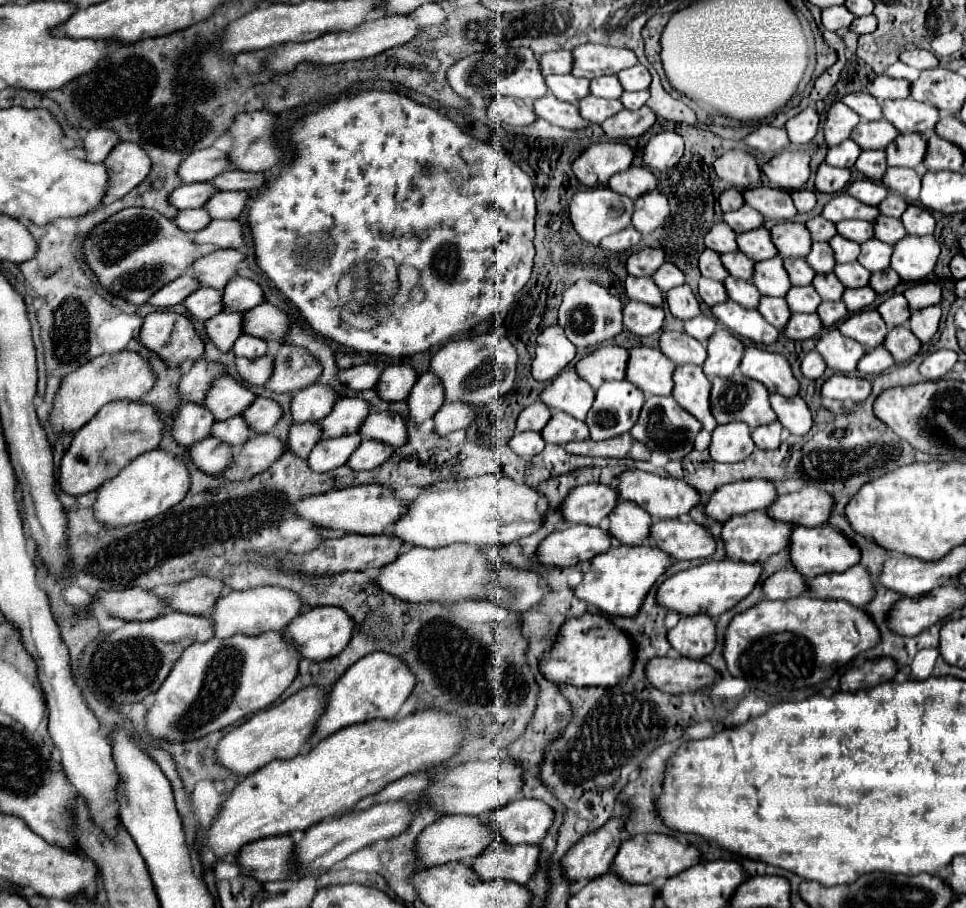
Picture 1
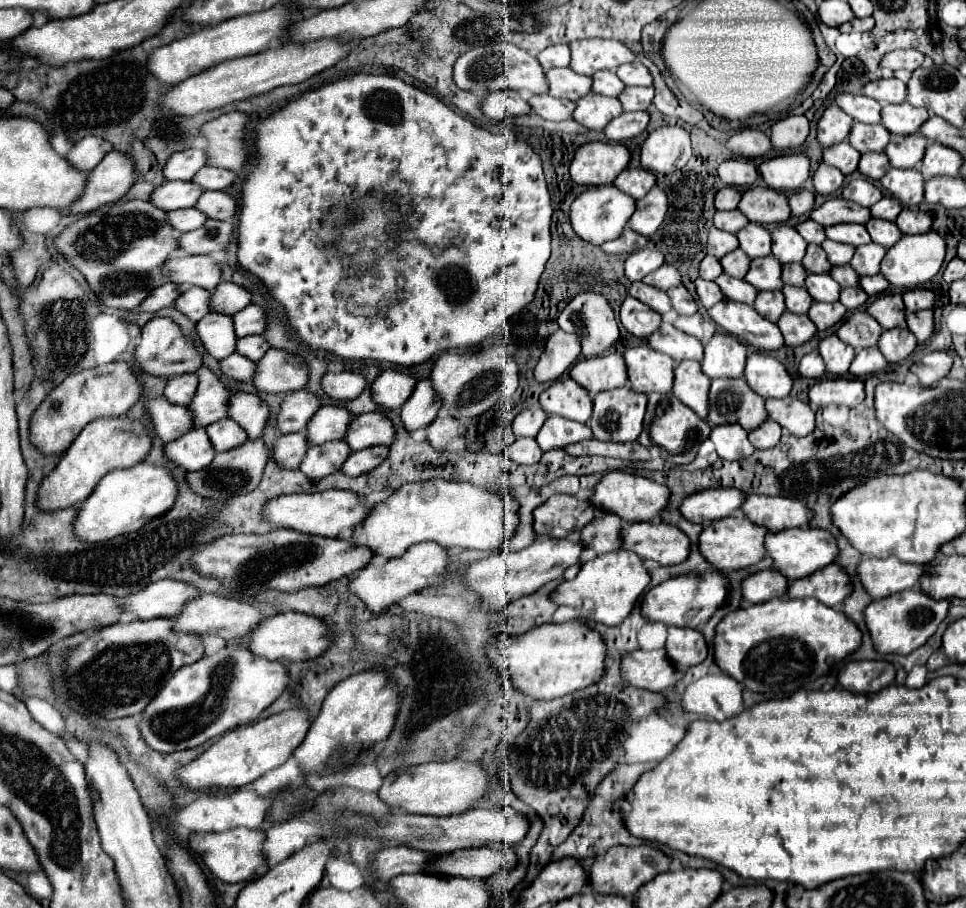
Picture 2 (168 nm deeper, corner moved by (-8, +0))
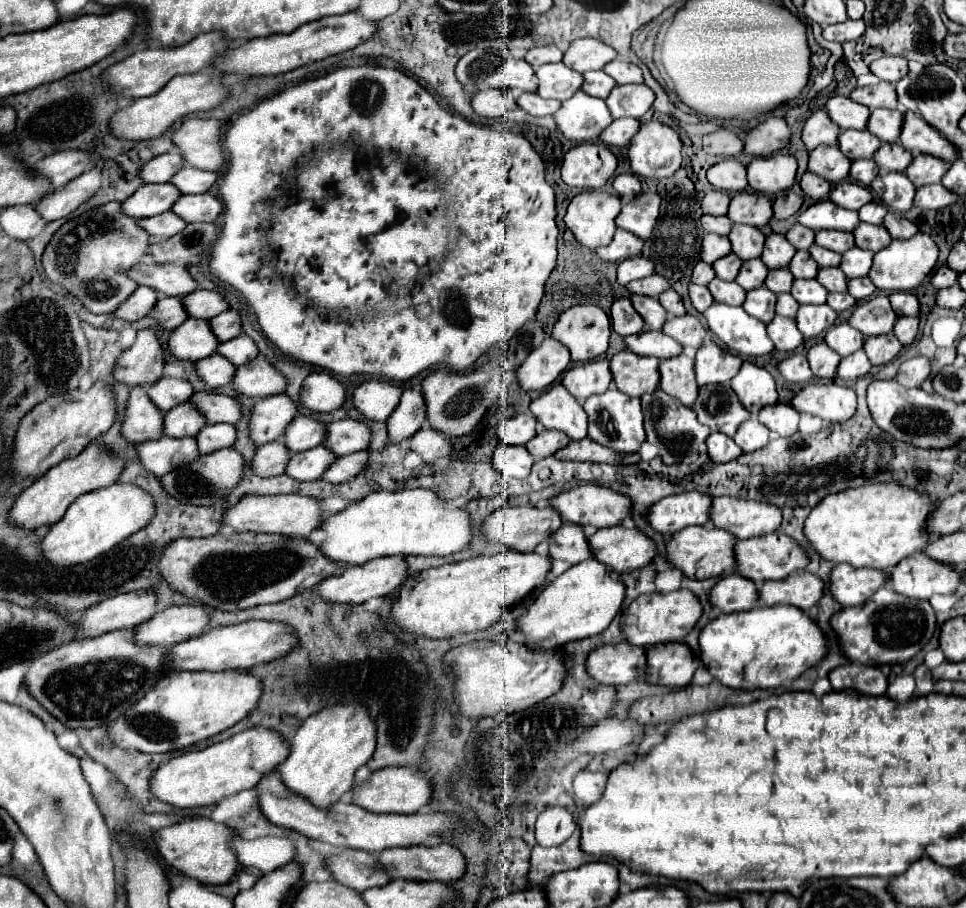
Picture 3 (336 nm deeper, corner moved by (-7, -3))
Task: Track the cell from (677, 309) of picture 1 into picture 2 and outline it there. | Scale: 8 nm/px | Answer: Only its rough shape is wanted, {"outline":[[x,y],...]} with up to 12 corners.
{"outline":[[683,285],[669,289],[679,315],[697,313],[691,293]]}

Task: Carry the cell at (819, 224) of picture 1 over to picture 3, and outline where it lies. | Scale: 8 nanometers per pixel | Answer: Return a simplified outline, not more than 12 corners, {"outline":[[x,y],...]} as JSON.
{"outline":[[794,224],[786,240],[796,250],[808,250],[814,230]]}

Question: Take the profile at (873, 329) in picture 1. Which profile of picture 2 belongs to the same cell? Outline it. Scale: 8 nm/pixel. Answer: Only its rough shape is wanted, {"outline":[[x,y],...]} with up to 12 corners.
{"outline":[[855,311],[837,337],[855,349],[875,347],[883,327]]}

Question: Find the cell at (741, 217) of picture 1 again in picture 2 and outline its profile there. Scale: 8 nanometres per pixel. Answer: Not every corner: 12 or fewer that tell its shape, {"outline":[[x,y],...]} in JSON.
{"outline":[[739,209],[715,213],[715,227],[739,233],[749,225]]}

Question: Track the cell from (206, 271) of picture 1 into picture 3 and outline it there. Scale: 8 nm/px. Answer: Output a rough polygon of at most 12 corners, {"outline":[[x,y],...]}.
{"outline":[[136,264],[128,276],[160,296],[198,286],[180,264]]}

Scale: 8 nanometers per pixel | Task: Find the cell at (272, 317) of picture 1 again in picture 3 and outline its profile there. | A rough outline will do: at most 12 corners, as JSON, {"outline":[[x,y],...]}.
{"outline":[[226,310],[210,320],[218,342],[240,334],[240,316]]}

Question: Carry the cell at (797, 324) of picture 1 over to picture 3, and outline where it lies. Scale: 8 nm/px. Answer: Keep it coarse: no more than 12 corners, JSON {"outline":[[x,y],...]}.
{"outline":[[774,316],[766,326],[776,350],[796,350],[802,334],[792,318]]}

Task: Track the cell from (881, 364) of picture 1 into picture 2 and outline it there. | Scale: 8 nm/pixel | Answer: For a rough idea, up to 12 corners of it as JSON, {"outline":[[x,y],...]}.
{"outline":[[877,347],[857,353],[849,367],[855,377],[867,377],[889,367]]}

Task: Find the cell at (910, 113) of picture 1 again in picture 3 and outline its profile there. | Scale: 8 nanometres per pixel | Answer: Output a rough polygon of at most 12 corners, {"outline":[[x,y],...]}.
{"outline":[[872,110],[866,126],[882,142],[898,142],[900,110]]}

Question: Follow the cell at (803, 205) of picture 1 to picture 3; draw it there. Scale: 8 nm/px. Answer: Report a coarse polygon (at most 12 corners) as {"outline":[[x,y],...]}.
{"outline":[[786,192],[774,198],[774,218],[790,218],[802,206],[802,196]]}

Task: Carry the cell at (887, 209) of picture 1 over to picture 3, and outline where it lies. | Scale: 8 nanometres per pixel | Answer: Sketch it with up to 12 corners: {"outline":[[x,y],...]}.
{"outline":[[868,202],[858,210],[862,222],[882,224],[884,204]]}

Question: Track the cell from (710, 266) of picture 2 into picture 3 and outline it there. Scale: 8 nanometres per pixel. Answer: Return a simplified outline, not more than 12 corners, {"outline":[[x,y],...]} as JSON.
{"outline":[[698,262],[692,272],[692,282],[708,286],[714,278],[714,268]]}

